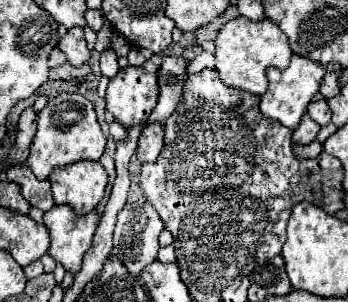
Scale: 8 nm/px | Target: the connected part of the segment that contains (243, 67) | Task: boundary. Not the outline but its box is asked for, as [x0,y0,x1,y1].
[215,17,291,95]

